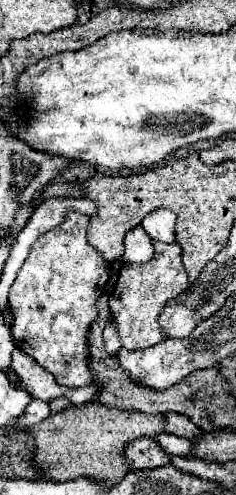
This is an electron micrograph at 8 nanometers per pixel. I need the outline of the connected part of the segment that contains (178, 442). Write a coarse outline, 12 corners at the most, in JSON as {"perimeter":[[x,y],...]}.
{"perimeter":[[157,433],[151,437],[169,455],[189,457],[191,443],[183,437]]}

